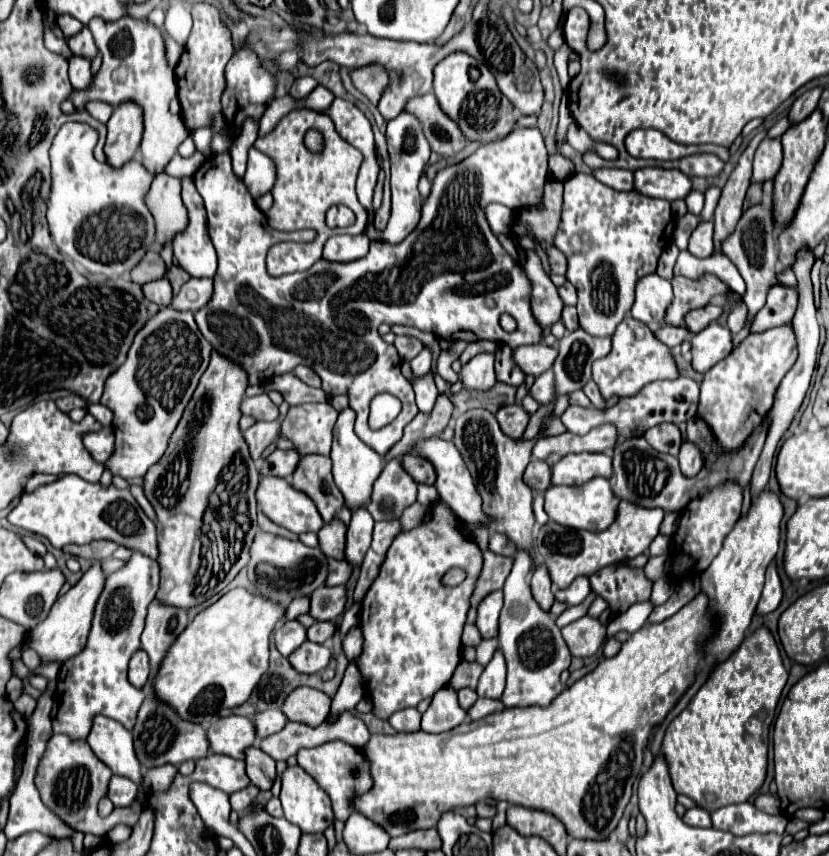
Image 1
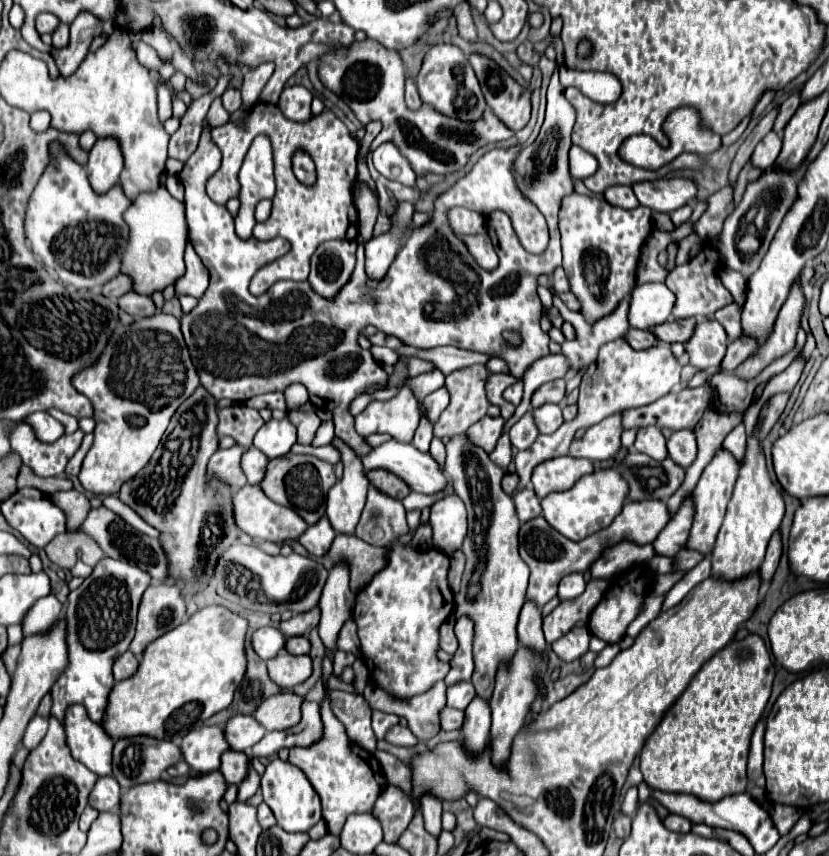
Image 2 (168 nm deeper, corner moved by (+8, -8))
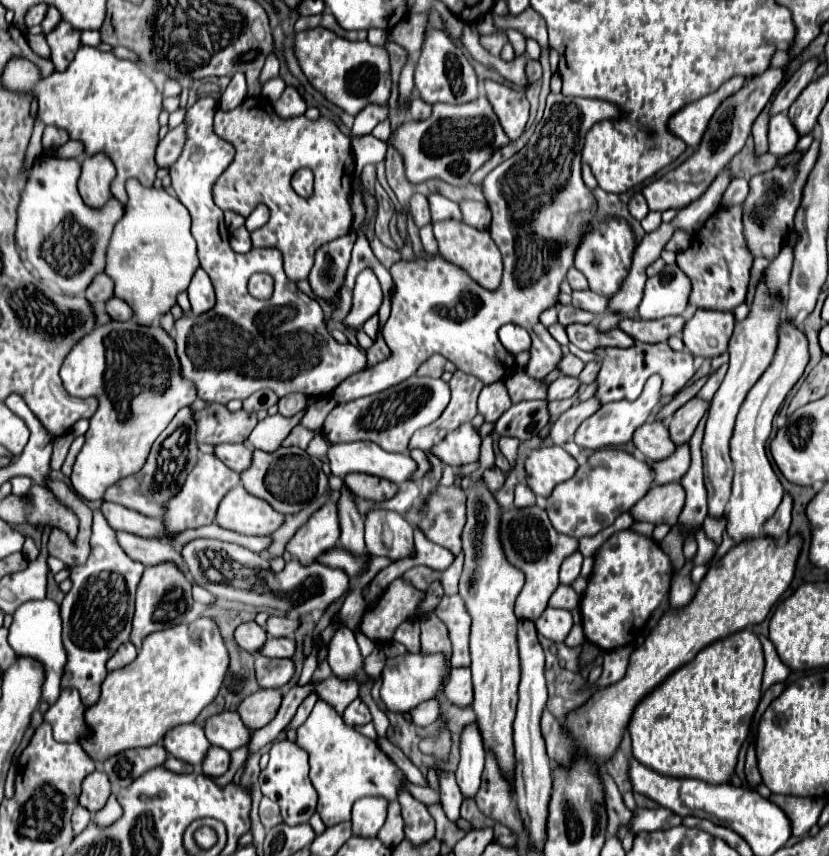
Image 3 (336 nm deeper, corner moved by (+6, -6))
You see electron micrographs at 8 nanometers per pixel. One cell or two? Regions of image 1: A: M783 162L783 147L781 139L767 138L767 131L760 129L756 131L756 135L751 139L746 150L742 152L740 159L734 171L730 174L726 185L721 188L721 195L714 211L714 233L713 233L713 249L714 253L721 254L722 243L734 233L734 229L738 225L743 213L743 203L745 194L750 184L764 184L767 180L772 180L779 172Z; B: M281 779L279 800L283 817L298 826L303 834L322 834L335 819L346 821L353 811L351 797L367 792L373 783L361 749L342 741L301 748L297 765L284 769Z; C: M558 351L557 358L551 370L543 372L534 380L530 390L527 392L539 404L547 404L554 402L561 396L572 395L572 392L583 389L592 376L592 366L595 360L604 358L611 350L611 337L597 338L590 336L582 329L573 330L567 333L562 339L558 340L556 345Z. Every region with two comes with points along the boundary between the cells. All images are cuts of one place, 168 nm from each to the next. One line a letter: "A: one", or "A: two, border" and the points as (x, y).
A: two, border (766, 137), (755, 149), (752, 159), (751, 182)
B: two, border (296, 765), (299, 765), (329, 797), (335, 818)
C: two, border (552, 368), (553, 384), (553, 399)

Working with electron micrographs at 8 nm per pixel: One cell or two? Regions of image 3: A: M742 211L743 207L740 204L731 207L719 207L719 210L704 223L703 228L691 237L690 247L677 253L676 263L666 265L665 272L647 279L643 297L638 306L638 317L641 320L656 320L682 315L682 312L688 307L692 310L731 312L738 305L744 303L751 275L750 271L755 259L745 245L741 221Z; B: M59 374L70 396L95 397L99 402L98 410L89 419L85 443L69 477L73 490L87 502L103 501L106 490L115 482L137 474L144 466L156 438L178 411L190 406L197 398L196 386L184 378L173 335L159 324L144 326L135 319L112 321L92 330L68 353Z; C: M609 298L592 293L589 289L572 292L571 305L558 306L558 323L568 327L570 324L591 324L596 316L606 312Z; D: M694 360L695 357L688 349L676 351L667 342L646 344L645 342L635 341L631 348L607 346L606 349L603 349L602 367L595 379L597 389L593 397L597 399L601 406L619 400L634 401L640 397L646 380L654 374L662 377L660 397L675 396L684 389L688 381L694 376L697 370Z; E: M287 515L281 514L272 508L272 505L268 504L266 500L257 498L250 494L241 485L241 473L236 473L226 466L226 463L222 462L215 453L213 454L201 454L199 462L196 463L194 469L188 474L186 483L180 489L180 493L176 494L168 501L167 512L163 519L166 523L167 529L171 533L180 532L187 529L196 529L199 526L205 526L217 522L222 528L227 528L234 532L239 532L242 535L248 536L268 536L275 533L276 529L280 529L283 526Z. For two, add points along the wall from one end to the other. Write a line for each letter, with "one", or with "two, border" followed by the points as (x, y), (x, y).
A: two, border (676, 262), (678, 268), (690, 282), (690, 291), (687, 298), (688, 306)
B: one
C: two, border (570, 305), (580, 307), (585, 311), (592, 311), (596, 315)
D: one
E: two, border (240, 485), (237, 484), (219, 502), (214, 518), (216, 521)

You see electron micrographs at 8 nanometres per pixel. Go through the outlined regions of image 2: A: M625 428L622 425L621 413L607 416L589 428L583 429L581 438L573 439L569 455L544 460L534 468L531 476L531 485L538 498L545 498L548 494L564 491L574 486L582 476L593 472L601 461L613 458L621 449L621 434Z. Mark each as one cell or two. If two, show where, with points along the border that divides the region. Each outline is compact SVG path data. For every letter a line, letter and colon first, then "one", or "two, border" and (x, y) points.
A: two, border (568, 455), (586, 458), (596, 464)

